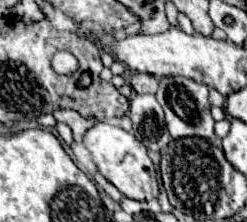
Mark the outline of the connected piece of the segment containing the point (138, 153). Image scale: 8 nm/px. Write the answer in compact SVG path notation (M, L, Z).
M97 122L93 128L87 130L85 134L85 146L91 152L91 158L97 166L97 170L127 198L133 200L153 200L157 198L159 184L157 184L157 174L151 158L147 156L147 148L131 134L125 132L119 126L113 126L109 122Z

